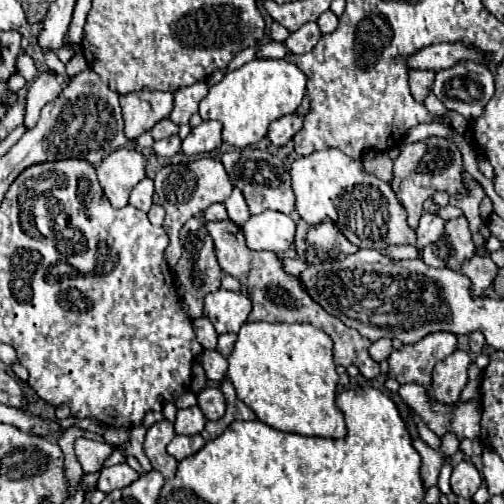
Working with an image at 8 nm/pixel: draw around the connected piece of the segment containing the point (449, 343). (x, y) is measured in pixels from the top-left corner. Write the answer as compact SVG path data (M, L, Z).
M431 333L413 345L393 351L389 357L389 377L397 383L427 385L435 363L457 349L457 337L451 333Z

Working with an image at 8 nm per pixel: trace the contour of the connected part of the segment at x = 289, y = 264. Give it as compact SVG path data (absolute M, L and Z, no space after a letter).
M285 259L283 265L285 265L285 271L293 273L293 275L301 275L307 269L307 263L301 259Z

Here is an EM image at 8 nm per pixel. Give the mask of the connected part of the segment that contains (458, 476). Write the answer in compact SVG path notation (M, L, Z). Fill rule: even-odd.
M461 461L451 473L451 491L463 499L471 499L481 487L483 479L471 461Z

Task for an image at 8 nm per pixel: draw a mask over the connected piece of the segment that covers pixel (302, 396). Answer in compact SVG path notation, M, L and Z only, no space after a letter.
M245 323L229 355L227 377L235 385L237 397L255 411L257 419L287 433L341 439L347 435L343 413L335 403L339 375L333 363L333 341L321 329L307 323Z

